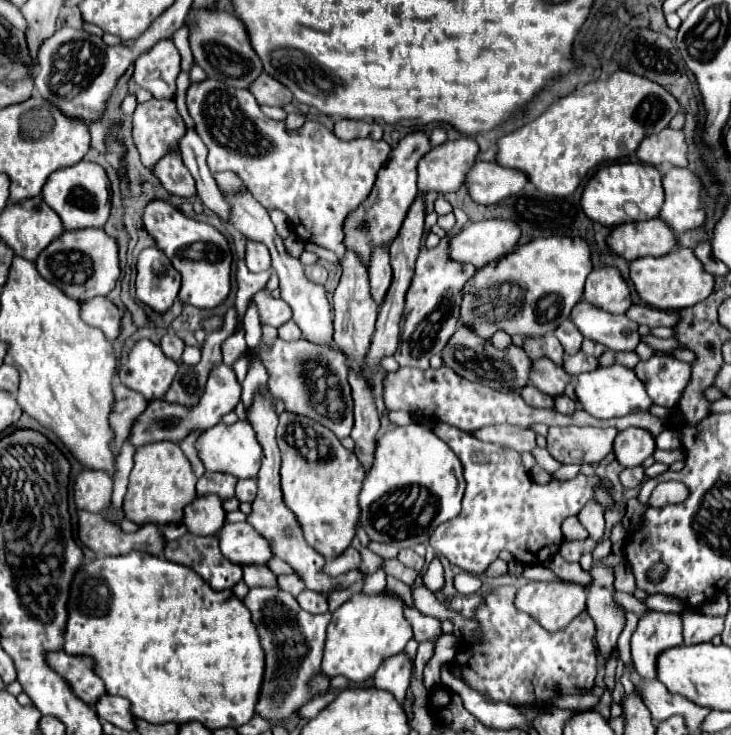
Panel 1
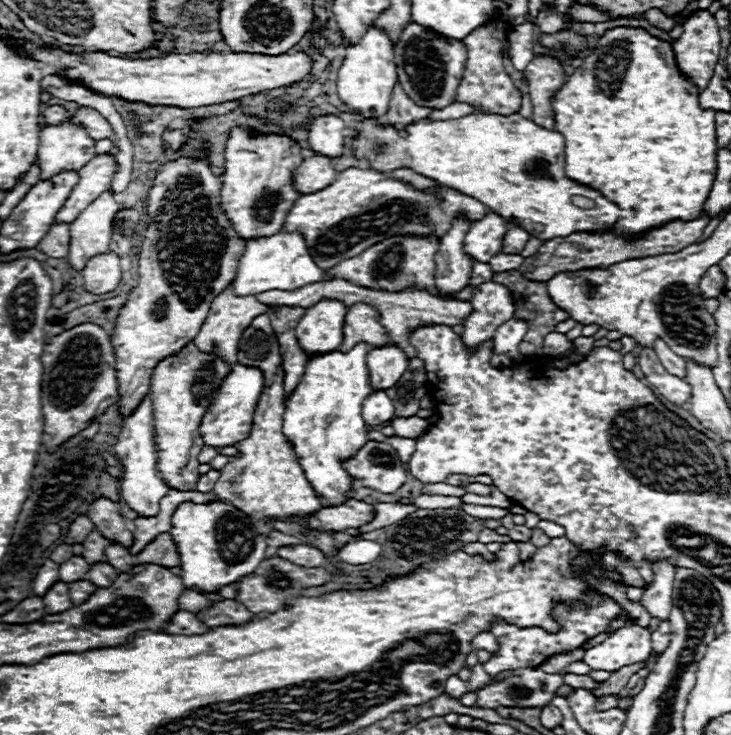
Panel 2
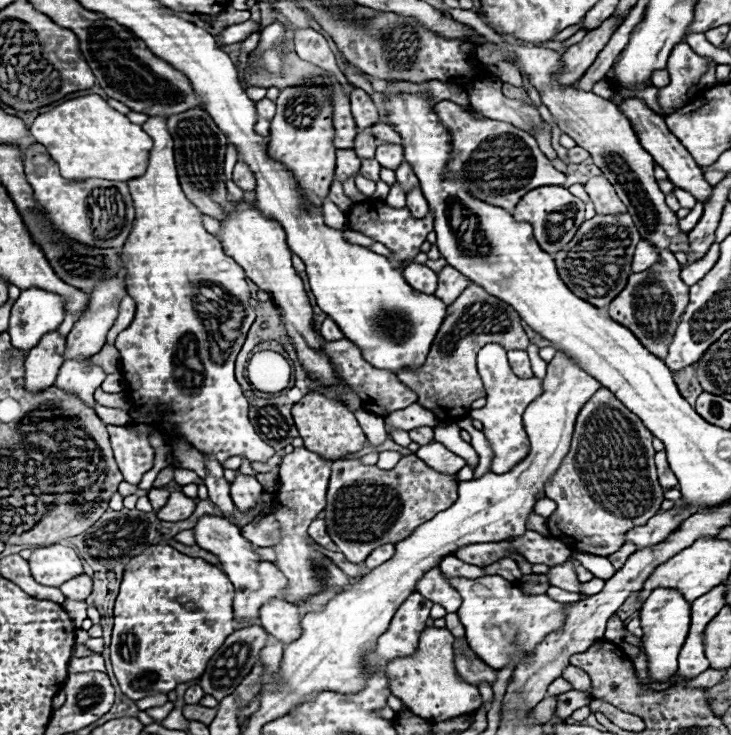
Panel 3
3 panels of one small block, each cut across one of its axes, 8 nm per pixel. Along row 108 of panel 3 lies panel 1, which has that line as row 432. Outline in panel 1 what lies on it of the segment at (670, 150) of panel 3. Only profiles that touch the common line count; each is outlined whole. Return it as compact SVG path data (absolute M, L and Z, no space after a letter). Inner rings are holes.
M644 428L622 430L614 440L614 456L624 468L642 466L642 462L656 450L654 436Z

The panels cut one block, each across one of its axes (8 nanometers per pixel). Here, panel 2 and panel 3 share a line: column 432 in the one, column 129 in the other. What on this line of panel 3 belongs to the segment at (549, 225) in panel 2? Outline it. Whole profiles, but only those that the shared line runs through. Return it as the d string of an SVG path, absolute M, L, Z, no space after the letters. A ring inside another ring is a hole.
M98 94L82 96L60 104L58 108L40 114L30 132L38 144L44 144L52 160L60 166L60 174L68 180L120 180L128 182L144 174L152 140L124 114L116 112Z

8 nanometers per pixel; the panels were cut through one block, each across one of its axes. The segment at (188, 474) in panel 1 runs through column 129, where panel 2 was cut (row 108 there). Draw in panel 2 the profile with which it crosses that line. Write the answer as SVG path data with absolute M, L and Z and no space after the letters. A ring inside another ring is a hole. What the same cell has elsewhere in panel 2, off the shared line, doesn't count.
M490 18L484 26L476 28L472 34L464 38L468 48L468 66L464 70L462 82L458 86L458 102L470 102L470 104L482 104L484 112L488 114L512 114L520 110L520 92L512 84L510 76L504 72L502 66L502 48L508 46L504 38L504 22Z

